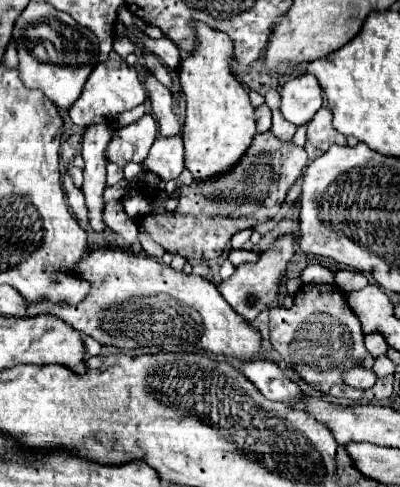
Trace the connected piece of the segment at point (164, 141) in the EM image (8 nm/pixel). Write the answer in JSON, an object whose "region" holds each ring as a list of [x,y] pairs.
{"region":[[[157,138],[147,154],[147,158],[141,164],[127,164],[125,166],[125,178],[133,180],[139,170],[151,172],[163,182],[179,178],[183,172],[183,146],[181,138]]]}

